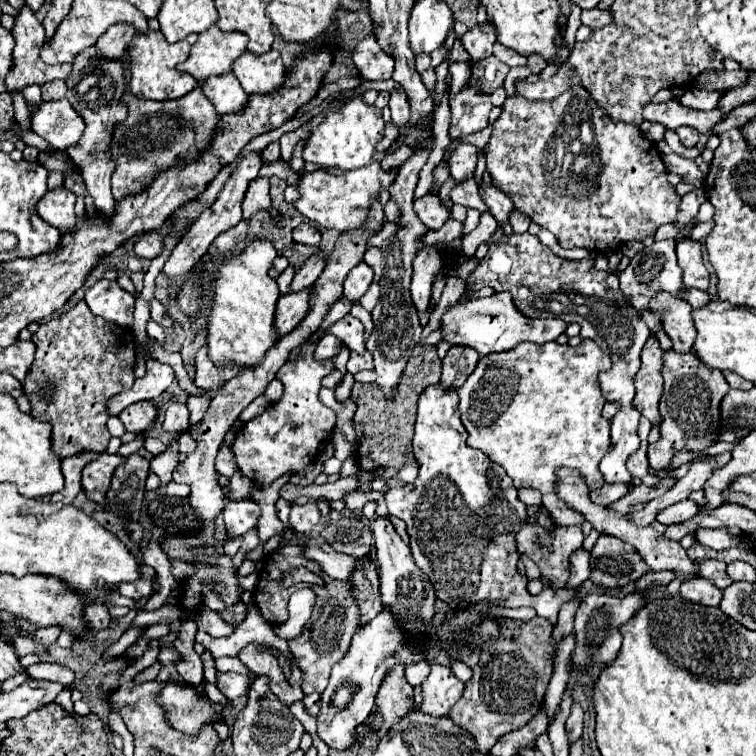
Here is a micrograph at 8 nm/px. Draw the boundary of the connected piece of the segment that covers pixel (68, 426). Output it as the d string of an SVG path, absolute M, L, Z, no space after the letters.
M80 301L70 311L62 313L60 317L54 317L50 321L40 323L38 331L32 335L32 341L36 343L36 363L26 375L22 387L24 393L32 405L32 417L52 423L52 441L56 443L56 453L62 457L76 455L82 451L106 451L106 445L110 441L110 433L106 429L108 421L108 401L118 395L120 391L134 385L134 349L136 341L130 329L116 327L114 323L108 323L106 319L100 319L92 315L88 305Z

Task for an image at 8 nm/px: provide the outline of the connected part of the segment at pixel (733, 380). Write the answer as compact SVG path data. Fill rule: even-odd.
M724 371L724 377L726 377L726 381L730 383L730 387L734 387L734 389L752 389L752 387L754 387L754 385L748 383L744 377L740 377L740 375L732 373L732 371Z

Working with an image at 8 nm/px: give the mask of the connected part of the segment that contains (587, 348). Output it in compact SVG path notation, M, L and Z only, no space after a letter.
M584 339L578 347L570 347L568 343L560 345L556 341L550 341L550 343L544 343L544 345L538 345L538 343L522 343L520 347L512 349L512 351L502 351L502 353L490 353L486 357L482 357L476 365L476 369L472 371L472 375L466 379L466 383L458 389L458 397L460 397L460 418L466 431L468 431L468 445L470 447L476 447L480 451L484 451L492 463L498 463L506 469L508 477L514 481L514 485L518 489L538 489L542 495L548 495L548 493L556 493L558 491L558 469L560 467L570 467L570 469L576 469L580 471L584 483L588 485L588 489L596 489L596 487L602 487L604 485L604 479L598 471L598 463L600 459L610 451L610 419L602 417L602 407L606 403L604 395L602 395L602 389L600 389L600 381L598 381L598 373L600 371L608 371L612 367L612 359L610 355L606 355L596 341L592 339Z

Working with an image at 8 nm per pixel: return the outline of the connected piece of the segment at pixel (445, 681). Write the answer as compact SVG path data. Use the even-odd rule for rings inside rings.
M432 663L430 675L422 683L422 705L420 711L432 715L432 717L446 717L454 703L460 699L464 691L464 683L452 675L448 665Z

